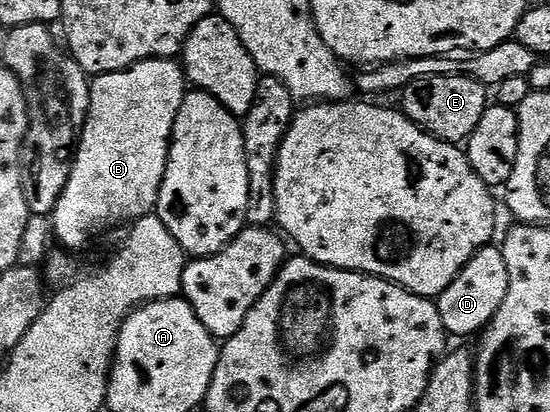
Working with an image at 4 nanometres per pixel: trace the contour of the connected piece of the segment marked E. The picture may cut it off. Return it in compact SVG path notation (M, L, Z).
M441 74L412 80L400 91L400 109L406 117L413 120L422 130L427 130L441 142L465 143L476 124L480 124L480 116L484 116L488 105L487 87L481 86L475 78L467 78L460 74Z

